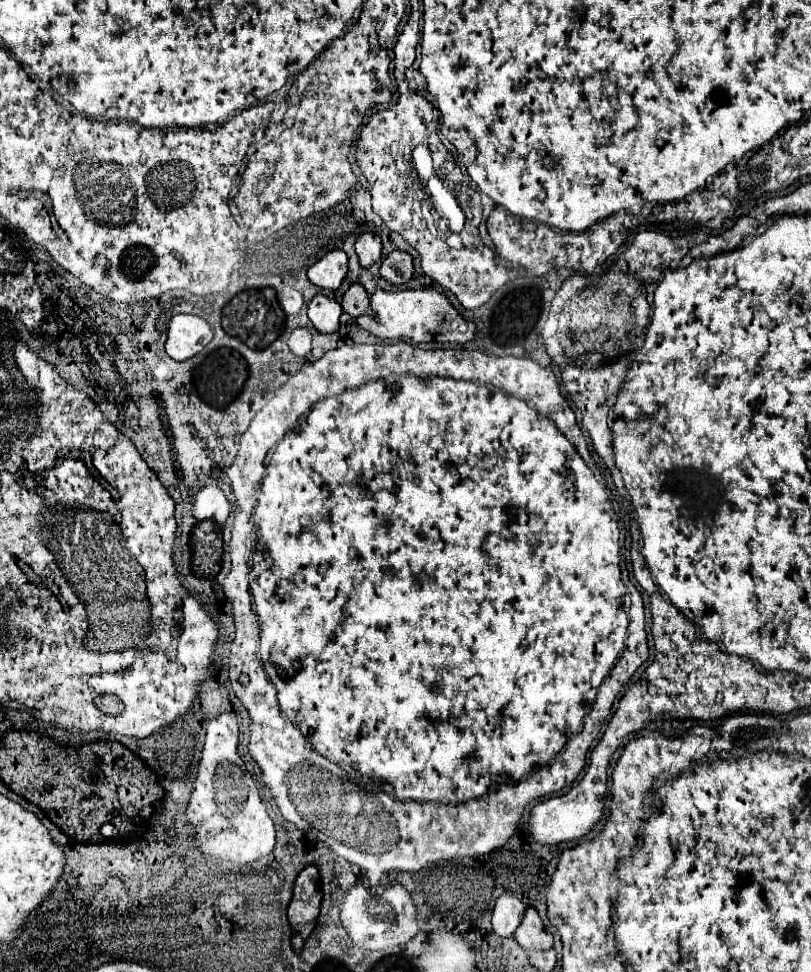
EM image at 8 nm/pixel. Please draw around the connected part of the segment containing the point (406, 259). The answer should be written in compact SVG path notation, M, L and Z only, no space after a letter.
M392 252L380 264L380 276L390 284L406 284L412 278L412 256L408 252Z

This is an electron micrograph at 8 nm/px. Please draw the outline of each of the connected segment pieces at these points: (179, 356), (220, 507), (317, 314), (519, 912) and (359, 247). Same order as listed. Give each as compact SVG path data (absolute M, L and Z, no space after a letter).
M176 314L168 326L166 352L174 360L190 360L200 354L212 340L212 330L208 322L192 314Z
M208 484L204 486L198 496L194 498L194 518L204 520L204 518L212 518L218 524L224 524L226 518L232 512L232 504L226 498L224 490L218 488L216 484Z
M316 294L310 302L310 322L314 324L314 328L320 334L332 334L338 332L340 328L340 314L342 308L336 300L324 296L324 294Z
M502 894L492 910L492 928L498 936L510 938L524 920L526 906L512 894Z
M364 232L358 242L354 244L356 248L356 254L360 258L360 264L364 268L372 266L374 262L378 262L382 258L382 242L380 242L380 236L376 234L370 234L370 232Z

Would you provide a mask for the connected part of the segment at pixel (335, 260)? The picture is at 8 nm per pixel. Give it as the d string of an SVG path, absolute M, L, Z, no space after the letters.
M332 250L308 270L308 278L322 290L338 290L346 278L346 272L348 256L342 250Z

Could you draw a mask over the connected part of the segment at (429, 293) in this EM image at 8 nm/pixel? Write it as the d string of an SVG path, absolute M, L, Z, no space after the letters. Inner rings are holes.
M432 288L422 290L402 290L402 292L384 292L376 290L370 298L370 310L372 314L358 316L356 322L366 328L370 334L382 340L412 340L416 344L420 342L456 342L464 344L474 338L474 322L464 320L454 306L448 302L448 298Z

